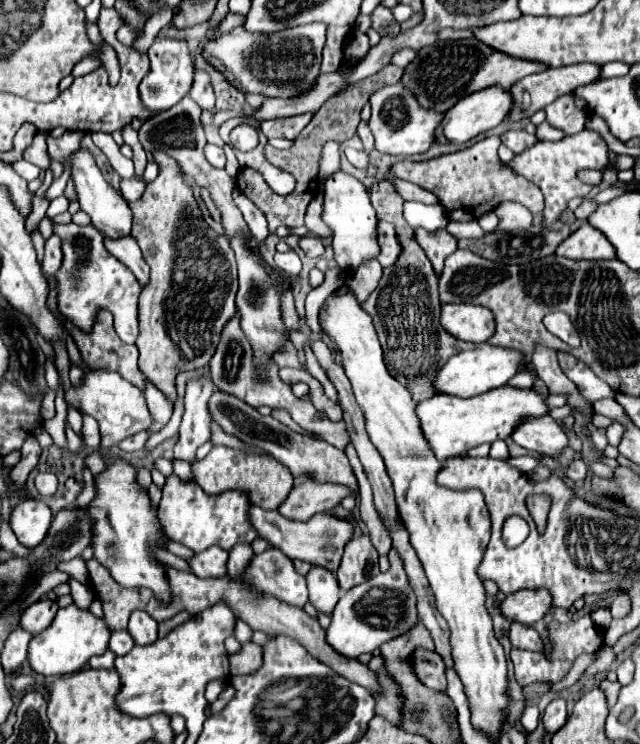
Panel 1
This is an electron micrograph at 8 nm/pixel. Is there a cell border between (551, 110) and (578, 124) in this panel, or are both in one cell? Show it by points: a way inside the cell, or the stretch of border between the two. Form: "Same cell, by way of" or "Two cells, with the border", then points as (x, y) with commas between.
Same cell, by way of (564, 122)

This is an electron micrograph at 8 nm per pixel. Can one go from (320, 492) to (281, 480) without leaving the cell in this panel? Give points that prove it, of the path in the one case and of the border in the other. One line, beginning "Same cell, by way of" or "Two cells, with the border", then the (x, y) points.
Two cells, with the border (278, 510), (278, 507), (280, 507), (280, 505), (288, 498), (288, 495), (290, 494), (290, 491), (293, 489), (295, 483)

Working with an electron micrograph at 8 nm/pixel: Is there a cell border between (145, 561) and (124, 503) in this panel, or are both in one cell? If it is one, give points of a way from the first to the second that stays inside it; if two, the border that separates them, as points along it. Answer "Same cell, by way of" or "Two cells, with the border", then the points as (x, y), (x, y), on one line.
Same cell, by way of (128, 537)

